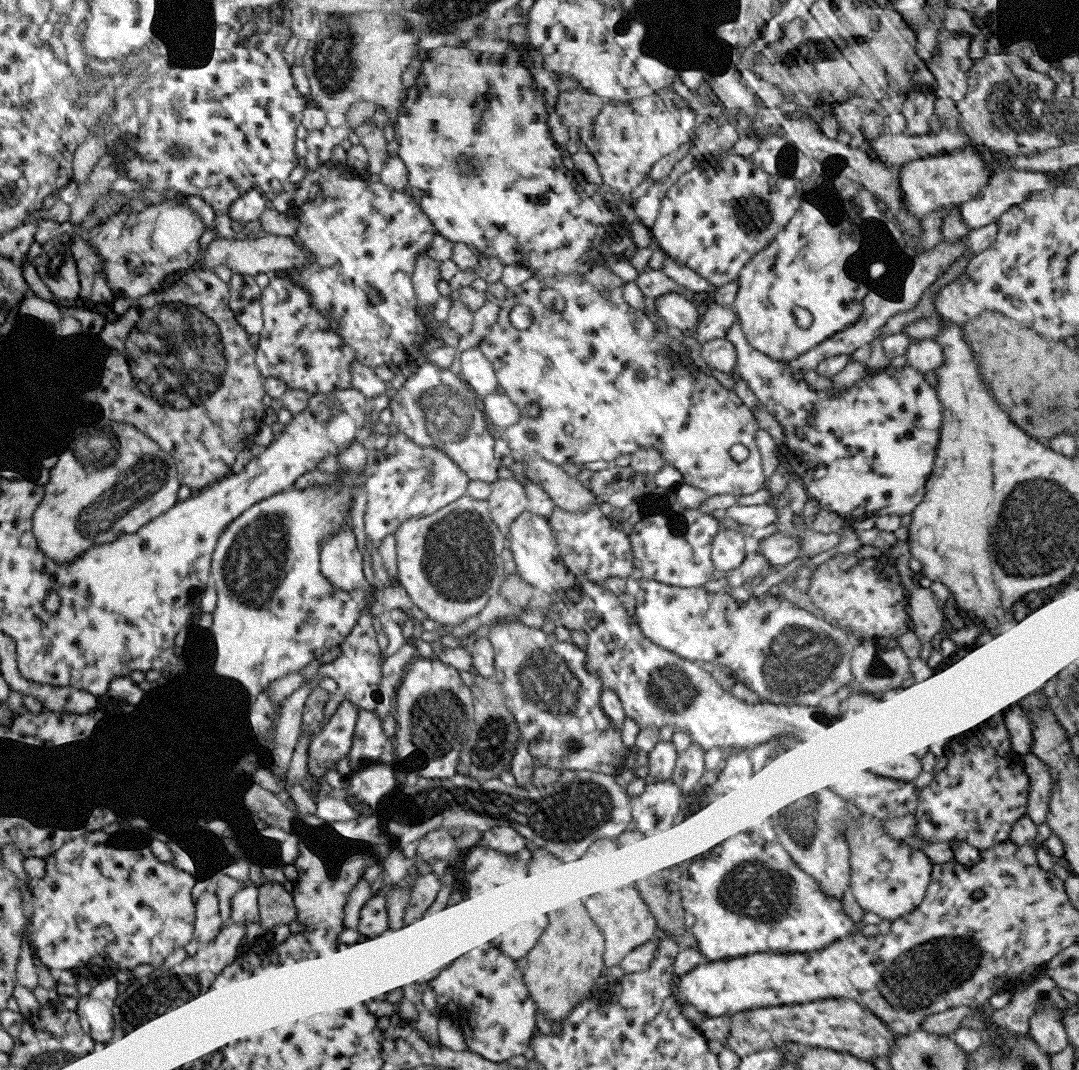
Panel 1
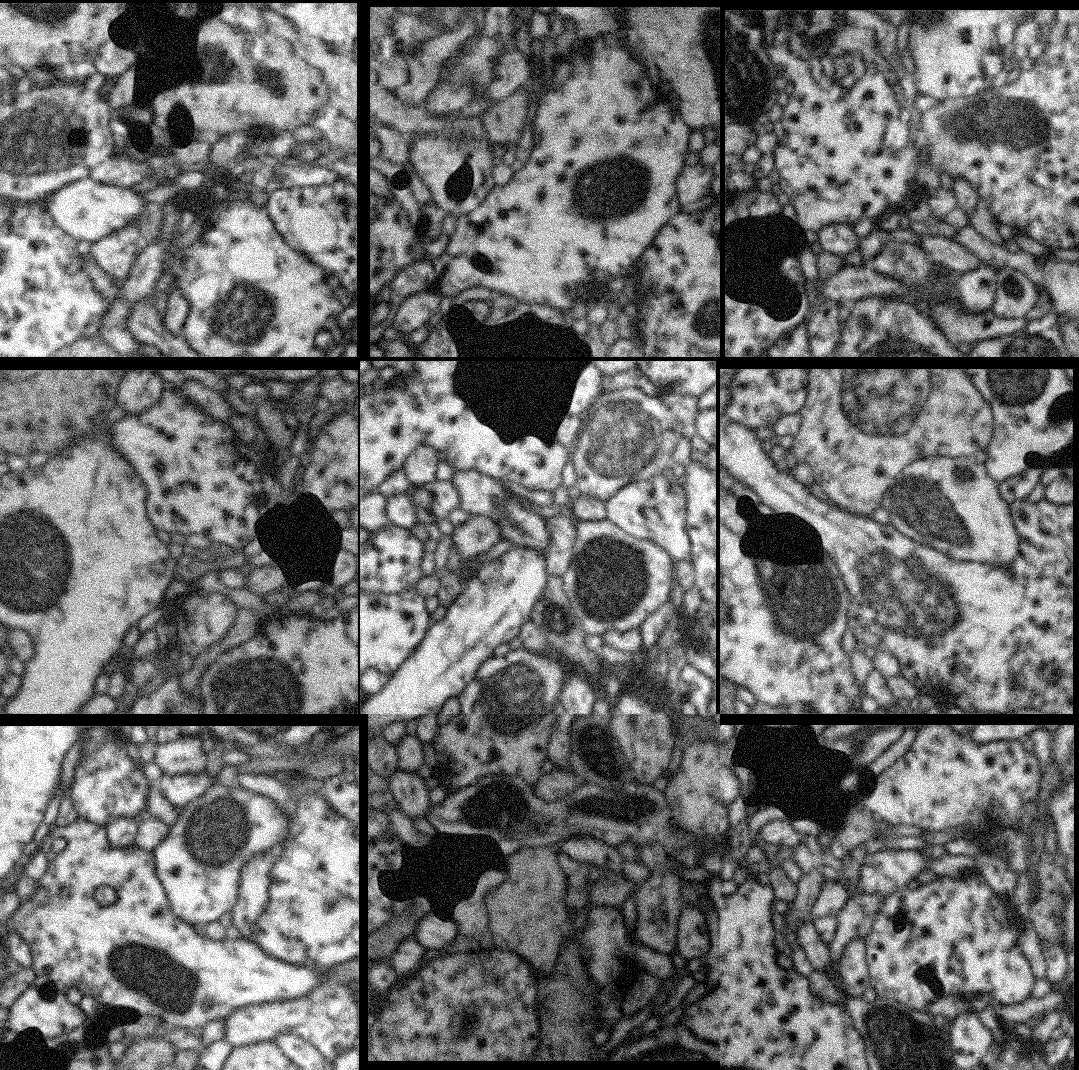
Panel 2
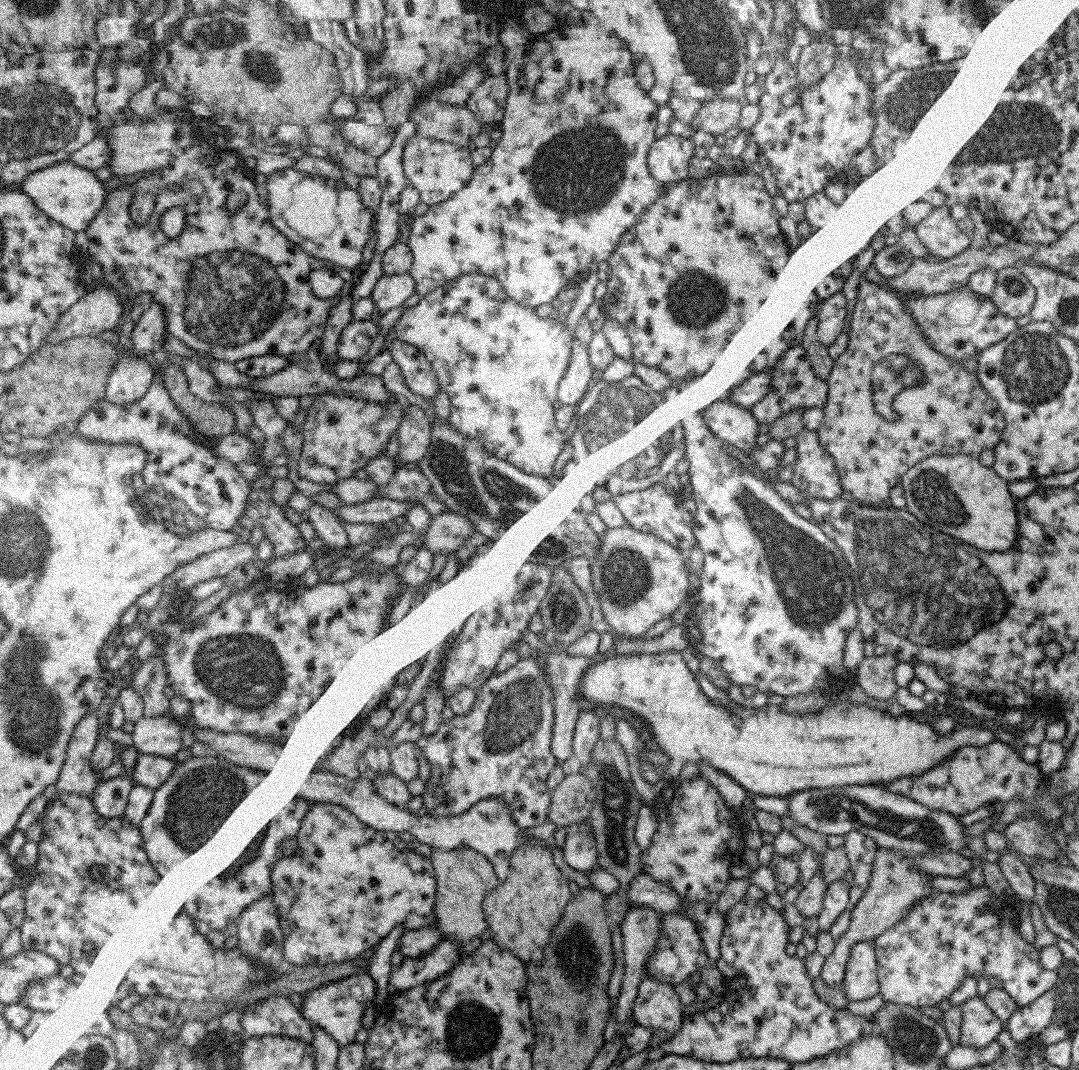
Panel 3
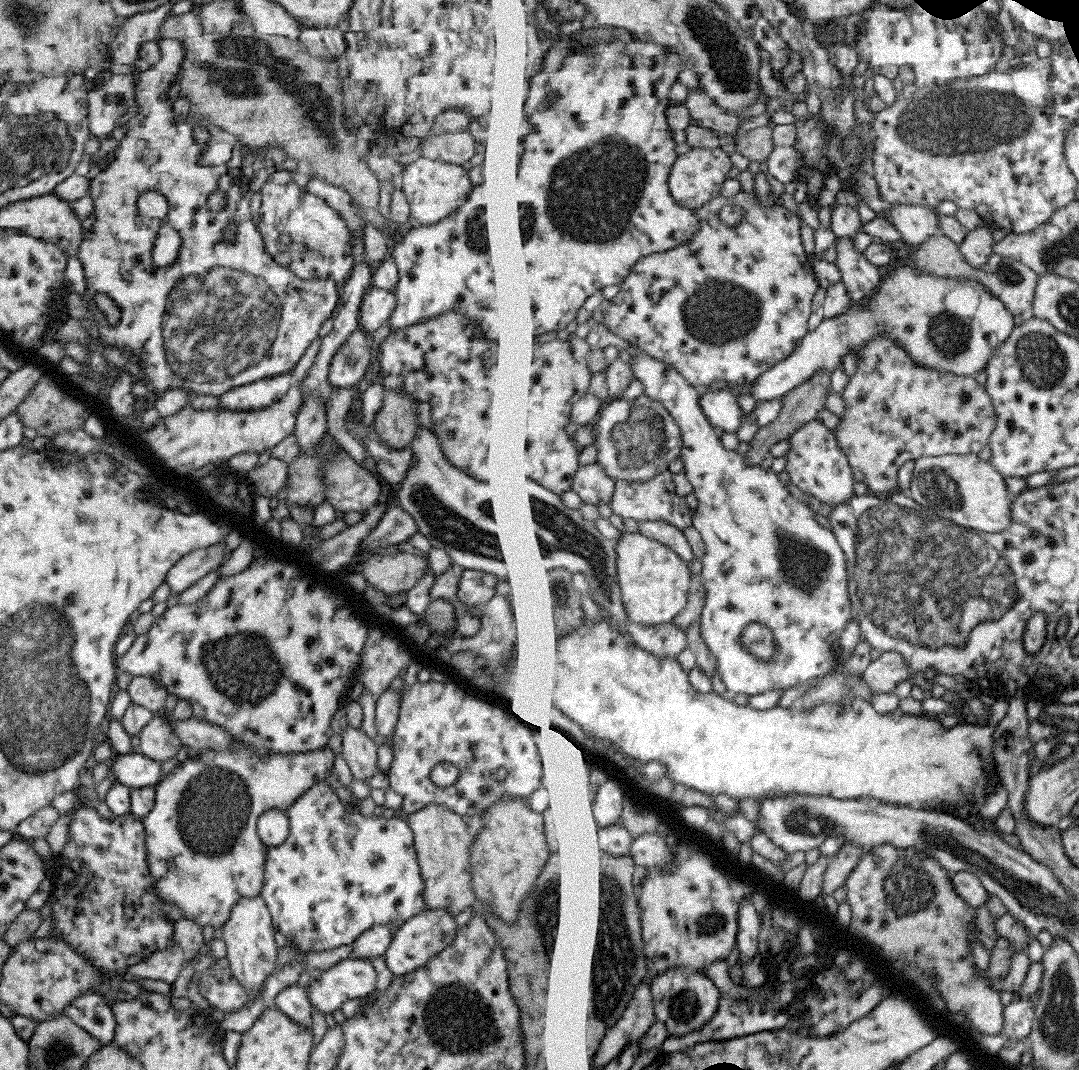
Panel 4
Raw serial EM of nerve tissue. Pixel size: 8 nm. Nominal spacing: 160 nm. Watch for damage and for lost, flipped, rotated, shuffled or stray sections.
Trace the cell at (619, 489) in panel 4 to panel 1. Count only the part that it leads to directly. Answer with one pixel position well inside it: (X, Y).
(405, 481)

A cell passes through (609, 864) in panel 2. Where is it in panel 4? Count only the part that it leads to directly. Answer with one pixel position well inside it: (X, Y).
(606, 807)

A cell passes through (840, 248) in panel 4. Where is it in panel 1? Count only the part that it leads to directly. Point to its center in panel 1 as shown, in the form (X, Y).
(178, 366)

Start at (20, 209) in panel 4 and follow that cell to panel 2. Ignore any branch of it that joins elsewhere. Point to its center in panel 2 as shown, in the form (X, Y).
(88, 211)

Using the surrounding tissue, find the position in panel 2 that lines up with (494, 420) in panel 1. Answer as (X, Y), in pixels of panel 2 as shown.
(571, 443)

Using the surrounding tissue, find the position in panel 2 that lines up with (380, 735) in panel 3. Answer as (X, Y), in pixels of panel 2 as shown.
(376, 714)

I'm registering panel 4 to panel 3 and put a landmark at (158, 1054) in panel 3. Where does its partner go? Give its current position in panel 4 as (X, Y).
(148, 1040)

